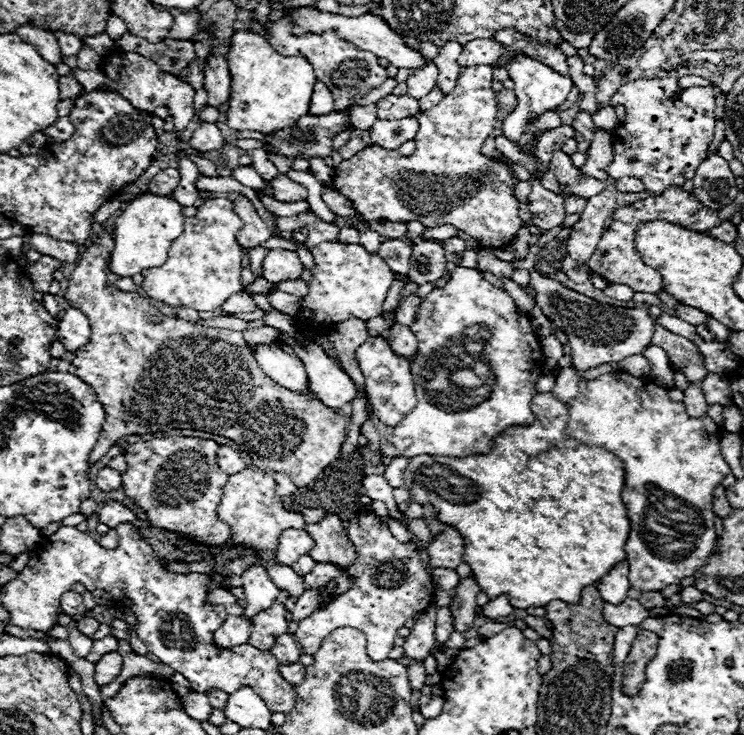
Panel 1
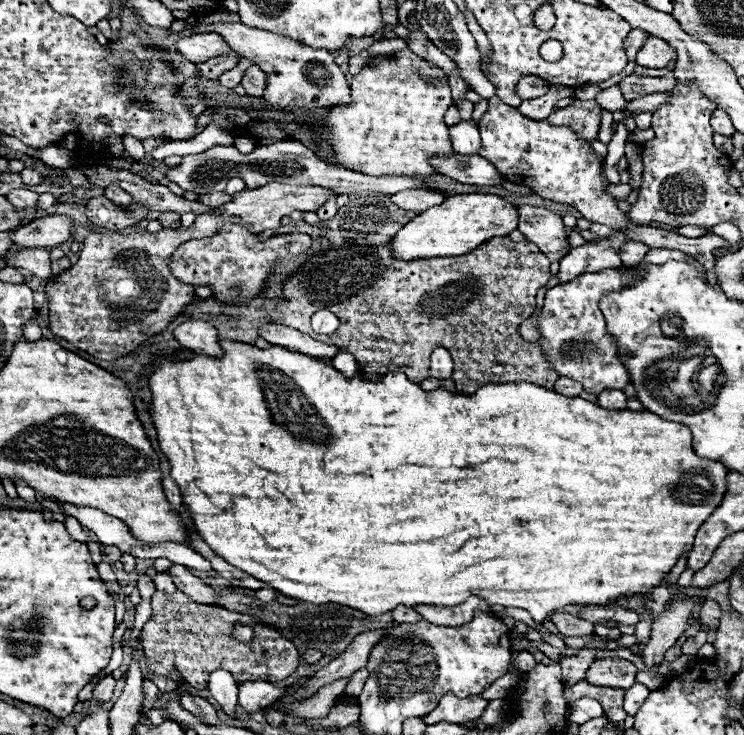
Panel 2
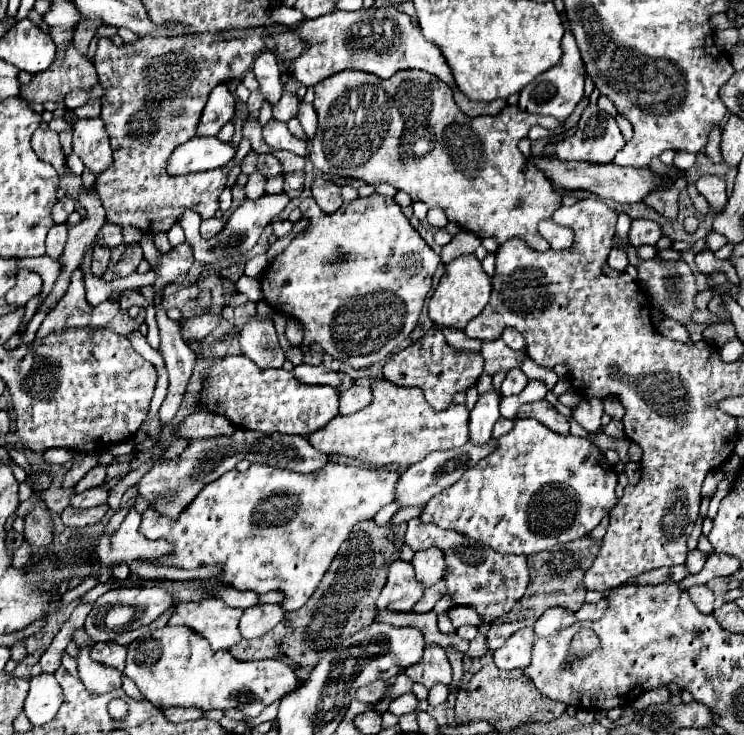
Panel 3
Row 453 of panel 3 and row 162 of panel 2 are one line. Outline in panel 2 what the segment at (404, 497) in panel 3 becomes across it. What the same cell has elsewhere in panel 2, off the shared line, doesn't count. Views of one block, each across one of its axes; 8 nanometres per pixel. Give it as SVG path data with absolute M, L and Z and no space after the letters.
M456 154L452 158L434 158L434 166L440 174L454 178L462 184L476 186L502 186L506 178L498 174L496 166L484 160L482 156L464 156Z

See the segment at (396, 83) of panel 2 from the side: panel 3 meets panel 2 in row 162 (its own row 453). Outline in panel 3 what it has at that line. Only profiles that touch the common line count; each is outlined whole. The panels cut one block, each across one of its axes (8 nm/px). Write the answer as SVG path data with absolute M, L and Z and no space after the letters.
M376 380L372 384L372 394L374 394L374 400L372 400L370 406L366 406L364 410L350 414L350 416L338 414L322 430L316 430L314 434L310 434L308 442L316 450L322 450L326 454L344 454L348 458L358 458L364 464L372 464L372 466L386 466L386 464L392 464L392 462L400 464L400 466L410 466L410 464L426 458L426 454L430 454L430 452L458 448L458 446L464 446L470 440L470 434L468 434L468 416L470 414L468 414L464 404L450 404L446 410L436 412L426 402L422 390L400 388L400 386L394 386L388 380Z

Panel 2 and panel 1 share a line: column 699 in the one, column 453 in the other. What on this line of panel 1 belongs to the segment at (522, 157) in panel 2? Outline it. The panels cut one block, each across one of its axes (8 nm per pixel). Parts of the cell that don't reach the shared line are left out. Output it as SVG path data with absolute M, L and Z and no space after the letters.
M448 238L442 242L442 246L444 246L444 254L450 262L458 262L462 252L466 250L466 242L462 238Z

